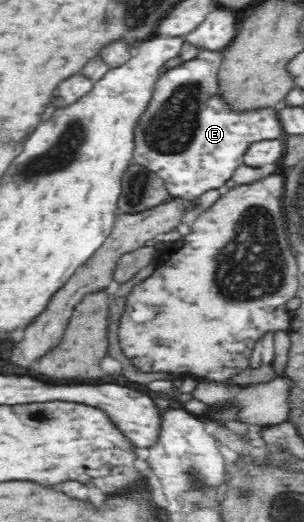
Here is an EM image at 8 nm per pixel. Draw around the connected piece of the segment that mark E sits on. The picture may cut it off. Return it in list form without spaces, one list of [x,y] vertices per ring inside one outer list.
[[[202,48],[192,59],[164,70],[156,82],[150,105],[136,126],[131,161],[162,179],[172,199],[192,202],[206,191],[222,187],[236,167],[242,165],[250,143],[282,138],[285,134],[278,108],[236,110],[224,100],[218,82],[223,50]]]

